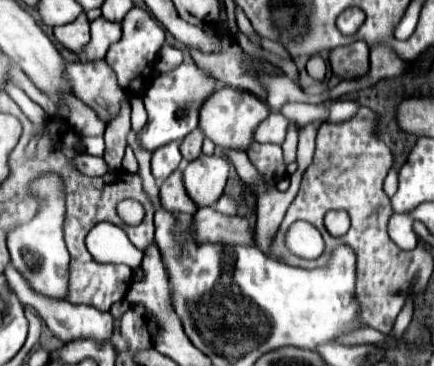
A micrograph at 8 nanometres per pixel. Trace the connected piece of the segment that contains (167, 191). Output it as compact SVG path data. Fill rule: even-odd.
M173 172L163 184L161 184L161 204L169 212L181 212L185 216L193 216L197 212L197 204L189 198L185 186L183 186L183 172Z

